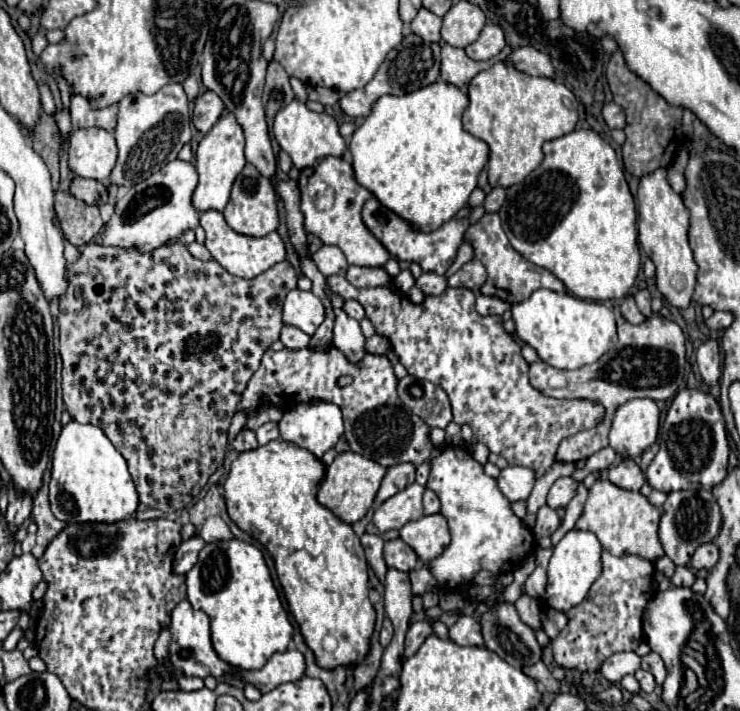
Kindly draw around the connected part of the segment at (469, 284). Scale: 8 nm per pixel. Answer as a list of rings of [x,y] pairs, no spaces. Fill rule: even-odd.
[[[471,259],[469,263],[465,263],[457,273],[447,279],[448,287],[458,288],[467,287],[467,289],[479,289],[487,279],[485,267],[481,261]]]

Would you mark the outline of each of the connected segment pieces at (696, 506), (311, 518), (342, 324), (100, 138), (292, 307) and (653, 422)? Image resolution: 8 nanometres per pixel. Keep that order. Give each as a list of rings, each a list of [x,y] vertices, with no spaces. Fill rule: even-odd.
[[[697,489],[697,491],[675,491],[669,493],[667,501],[663,503],[663,515],[659,523],[659,541],[663,551],[675,565],[687,565],[695,553],[695,549],[703,543],[709,543],[717,537],[721,529],[721,511],[711,491]]]
[[[283,439],[269,441],[255,451],[239,453],[231,463],[229,477],[223,485],[229,517],[237,523],[241,531],[251,533],[265,549],[271,553],[277,569],[279,583],[285,591],[287,605],[295,621],[299,623],[301,635],[307,647],[315,655],[315,663],[323,669],[333,669],[363,661],[371,649],[371,635],[375,629],[375,609],[369,601],[369,575],[367,561],[359,537],[351,525],[339,521],[329,509],[317,503],[317,487],[325,475],[325,465],[309,451],[301,451]],[[333,635],[337,639],[337,649],[325,651],[323,637]]]
[[[327,285],[325,289],[329,301],[331,301],[331,309],[333,309],[333,321],[335,321],[335,327],[333,327],[333,345],[343,351],[347,355],[349,361],[357,361],[361,359],[361,355],[365,355],[365,337],[361,333],[361,327],[355,319],[351,319],[345,311],[343,311],[343,305],[345,301],[331,291],[331,287]]]
[[[73,129],[69,135],[69,167],[83,179],[109,179],[117,159],[115,139],[105,129]]]
[[[293,289],[285,297],[283,305],[283,323],[293,325],[307,335],[313,335],[317,327],[325,319],[325,307],[323,301],[313,291],[301,291]]]
[[[631,399],[615,411],[609,445],[623,457],[639,457],[657,441],[659,407],[653,399]]]

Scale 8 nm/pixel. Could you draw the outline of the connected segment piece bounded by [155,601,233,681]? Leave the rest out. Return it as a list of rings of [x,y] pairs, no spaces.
[[[181,601],[173,611],[171,611],[171,645],[169,645],[169,657],[165,663],[157,663],[155,675],[161,677],[163,681],[177,679],[181,675],[185,677],[201,677],[205,679],[207,675],[213,677],[223,677],[233,667],[219,659],[211,645],[211,633],[209,633],[209,617],[203,611],[195,611],[189,601]]]

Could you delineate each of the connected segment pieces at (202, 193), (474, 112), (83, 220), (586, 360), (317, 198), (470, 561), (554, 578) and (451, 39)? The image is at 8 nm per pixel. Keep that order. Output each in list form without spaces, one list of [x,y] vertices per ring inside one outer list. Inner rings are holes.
[[[223,111],[219,121],[213,125],[213,129],[201,139],[197,153],[195,153],[195,167],[199,173],[199,185],[193,193],[193,205],[197,211],[207,211],[207,209],[217,209],[223,211],[225,203],[229,201],[229,191],[235,181],[235,177],[241,173],[245,167],[245,137],[243,129],[237,123],[235,115],[231,111]]]
[[[507,61],[477,73],[469,83],[469,107],[463,113],[463,127],[489,145],[491,187],[511,187],[537,169],[543,159],[541,145],[575,129],[577,105],[575,95],[563,83],[525,75]]]
[[[57,191],[55,193],[55,211],[61,221],[61,229],[65,237],[75,245],[87,245],[103,227],[103,219],[95,205],[87,205],[71,193]]]
[[[537,289],[529,299],[511,307],[515,321],[515,335],[531,345],[539,359],[557,369],[577,369],[601,359],[613,343],[617,343],[615,315],[609,307],[597,301],[577,299],[567,293]]]
[[[325,157],[317,167],[303,169],[299,175],[301,211],[305,215],[305,231],[317,235],[323,243],[337,245],[349,265],[385,267],[389,251],[369,233],[361,219],[361,207],[371,193],[355,181],[349,157]],[[333,199],[333,205],[331,205]]]
[[[449,445],[445,451],[437,451],[431,459],[431,473],[425,487],[437,493],[441,515],[447,519],[451,531],[449,547],[429,567],[443,589],[469,585],[481,569],[507,573],[533,551],[533,533],[523,527],[523,521],[511,511],[511,503],[501,495],[497,481],[485,475],[483,465],[467,449]]]
[[[569,531],[553,549],[553,557],[547,565],[547,589],[541,597],[541,603],[545,607],[557,609],[567,613],[571,607],[579,605],[593,581],[601,575],[601,543],[599,539],[589,531]]]
[[[459,1],[443,17],[441,37],[453,47],[467,47],[477,39],[483,25],[485,25],[483,11],[469,1]]]

